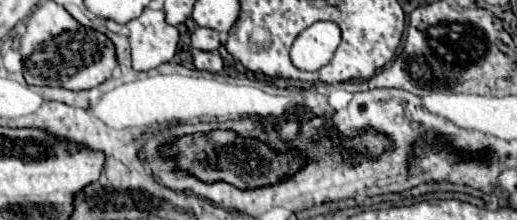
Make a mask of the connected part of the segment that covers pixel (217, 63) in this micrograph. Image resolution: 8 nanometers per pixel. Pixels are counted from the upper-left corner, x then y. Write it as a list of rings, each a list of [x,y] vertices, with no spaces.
[[[193,50],[193,64],[197,70],[207,70],[207,72],[221,72],[223,68],[223,60],[219,56],[219,52],[201,52],[201,50]]]

